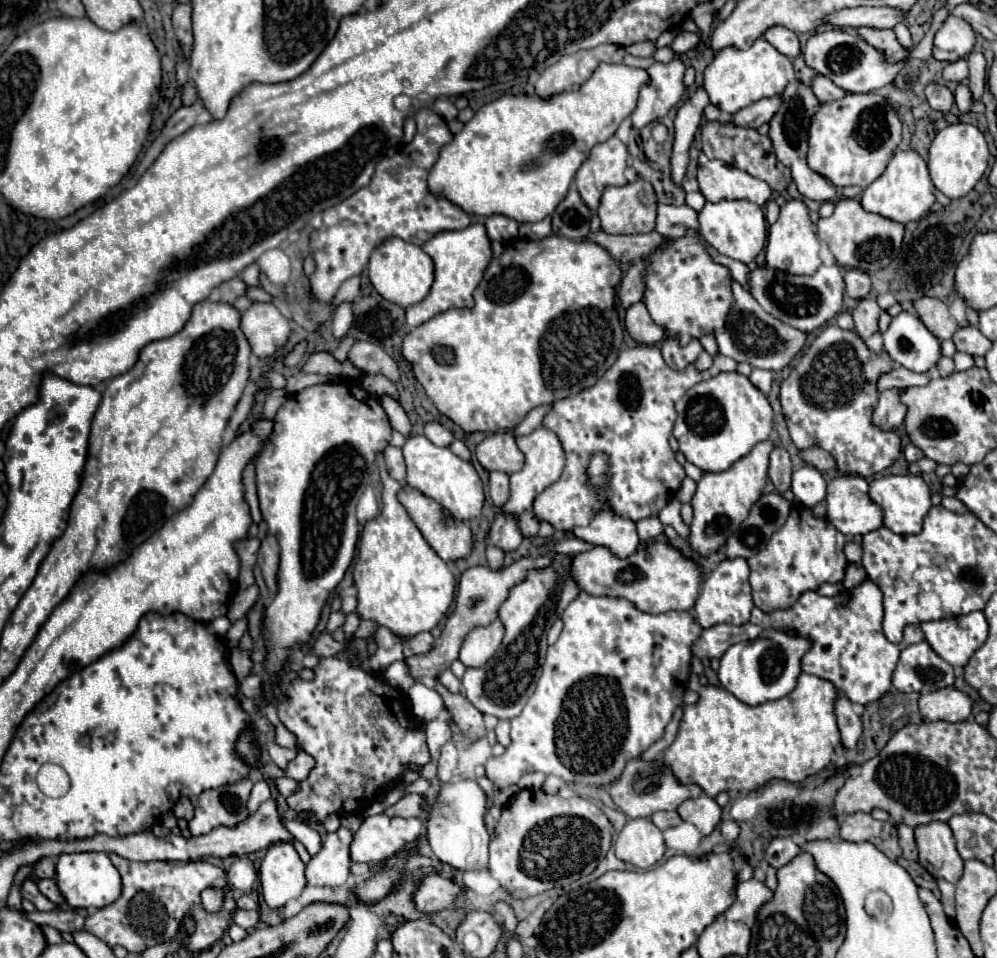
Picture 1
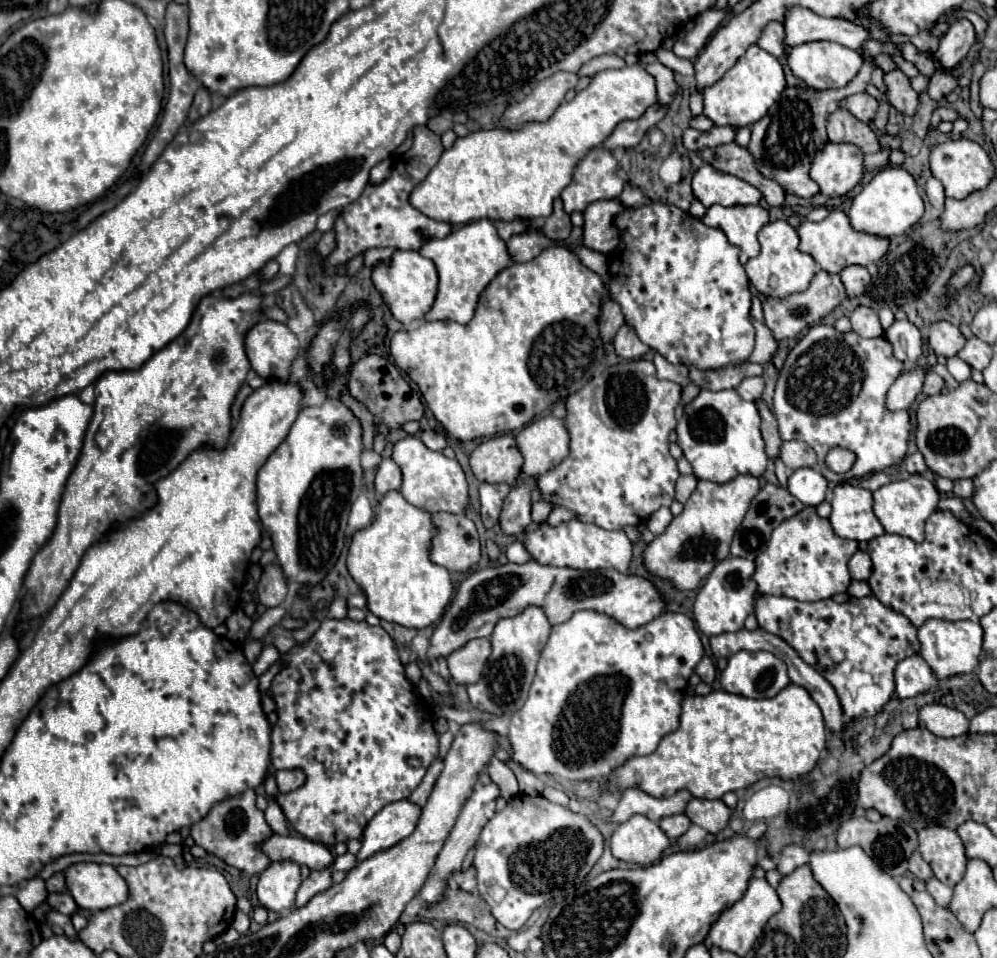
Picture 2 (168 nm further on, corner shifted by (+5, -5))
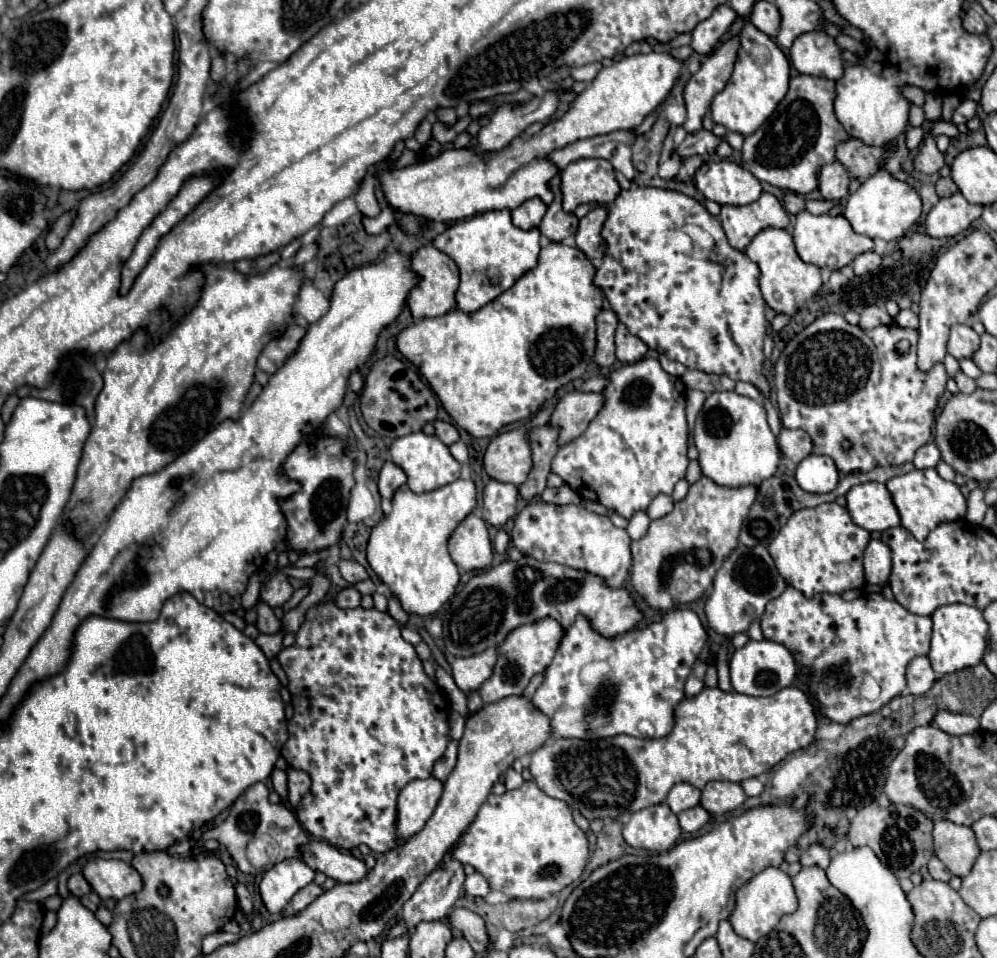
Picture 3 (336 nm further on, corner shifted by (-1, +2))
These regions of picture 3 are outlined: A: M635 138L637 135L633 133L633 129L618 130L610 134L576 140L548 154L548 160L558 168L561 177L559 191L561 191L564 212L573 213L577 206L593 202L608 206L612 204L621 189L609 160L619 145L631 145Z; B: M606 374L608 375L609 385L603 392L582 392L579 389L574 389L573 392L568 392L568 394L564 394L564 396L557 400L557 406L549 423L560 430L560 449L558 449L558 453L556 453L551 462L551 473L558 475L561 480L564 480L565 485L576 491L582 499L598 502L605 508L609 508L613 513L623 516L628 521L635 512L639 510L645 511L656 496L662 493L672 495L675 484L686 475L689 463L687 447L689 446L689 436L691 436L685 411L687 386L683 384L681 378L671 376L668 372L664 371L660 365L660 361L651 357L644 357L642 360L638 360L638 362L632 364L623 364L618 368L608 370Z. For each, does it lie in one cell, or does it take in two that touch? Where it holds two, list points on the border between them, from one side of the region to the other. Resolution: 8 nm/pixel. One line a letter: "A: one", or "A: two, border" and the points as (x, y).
A: two, border (608, 161), (603, 158), (578, 159), (571, 161), (559, 171)
B: two, border (603, 392), (603, 405), (585, 429), (573, 439), (560, 445)

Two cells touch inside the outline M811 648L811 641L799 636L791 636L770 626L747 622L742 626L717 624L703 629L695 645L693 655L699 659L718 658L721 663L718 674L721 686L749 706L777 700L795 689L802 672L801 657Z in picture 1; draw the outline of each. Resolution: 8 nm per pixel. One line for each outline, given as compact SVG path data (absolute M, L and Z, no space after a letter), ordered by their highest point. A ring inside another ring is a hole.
M751 621L742 626L722 623L703 629L703 633L692 646L693 655L701 660L720 659L730 646L755 640L764 629L765 626L753 624Z
M767 626L755 640L739 642L730 646L720 658L718 671L721 686L749 706L777 700L795 689L802 672L801 657L811 648L811 641L799 636L791 636Z

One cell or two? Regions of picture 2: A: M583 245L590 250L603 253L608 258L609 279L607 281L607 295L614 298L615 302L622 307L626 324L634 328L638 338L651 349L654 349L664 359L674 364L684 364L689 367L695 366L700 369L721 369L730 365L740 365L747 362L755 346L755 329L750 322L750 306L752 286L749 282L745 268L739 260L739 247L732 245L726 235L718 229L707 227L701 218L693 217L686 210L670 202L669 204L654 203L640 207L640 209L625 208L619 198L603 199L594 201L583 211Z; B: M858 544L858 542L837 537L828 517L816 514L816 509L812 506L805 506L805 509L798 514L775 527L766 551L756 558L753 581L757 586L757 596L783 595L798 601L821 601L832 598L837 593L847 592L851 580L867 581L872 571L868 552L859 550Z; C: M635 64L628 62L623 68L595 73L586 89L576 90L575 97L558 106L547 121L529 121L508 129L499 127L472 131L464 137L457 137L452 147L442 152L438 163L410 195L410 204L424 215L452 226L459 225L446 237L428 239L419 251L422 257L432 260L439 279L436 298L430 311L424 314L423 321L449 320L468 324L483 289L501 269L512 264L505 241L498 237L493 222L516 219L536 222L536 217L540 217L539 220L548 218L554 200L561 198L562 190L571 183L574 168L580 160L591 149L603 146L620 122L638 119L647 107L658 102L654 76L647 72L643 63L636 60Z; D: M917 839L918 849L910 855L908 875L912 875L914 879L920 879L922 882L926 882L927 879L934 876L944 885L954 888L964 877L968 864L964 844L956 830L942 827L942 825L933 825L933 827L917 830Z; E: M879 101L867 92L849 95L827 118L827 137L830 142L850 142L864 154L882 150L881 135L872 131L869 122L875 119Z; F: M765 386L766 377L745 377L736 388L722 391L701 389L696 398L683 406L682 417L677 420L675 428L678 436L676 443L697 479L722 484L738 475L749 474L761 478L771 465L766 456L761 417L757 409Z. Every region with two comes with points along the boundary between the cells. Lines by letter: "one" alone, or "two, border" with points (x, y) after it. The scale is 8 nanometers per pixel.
A: two, border (624, 207), (614, 218), (614, 223), (619, 230), (618, 243), (606, 255)
B: two, border (859, 550), (847, 563), (851, 579)
C: two, border (492, 222), (488, 218), (482, 218), (459, 226)
D: two, border (917, 849), (919, 855), (929, 865), (933, 875)
E: two, border (839, 106), (844, 106), (859, 120), (867, 124)
F: two, border (735, 388), (743, 398), (756, 402)

